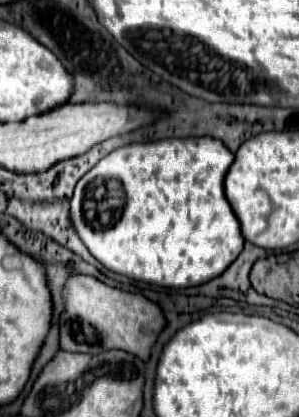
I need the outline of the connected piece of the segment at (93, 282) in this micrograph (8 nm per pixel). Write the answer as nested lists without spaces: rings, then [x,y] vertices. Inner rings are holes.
[[[73,275],[67,281],[65,301],[67,305],[61,315],[59,333],[61,349],[71,353],[99,355],[103,351],[121,349],[147,361],[159,333],[167,325],[165,315],[157,303],[145,299],[143,295],[109,287],[89,275]]]

